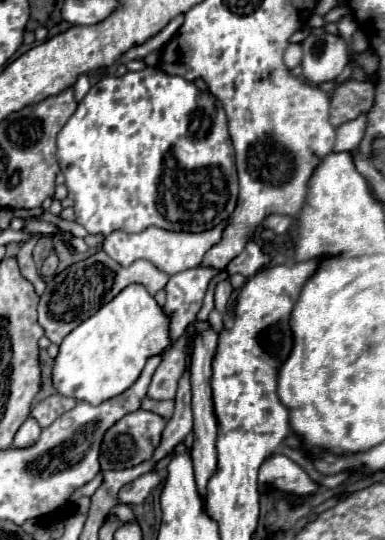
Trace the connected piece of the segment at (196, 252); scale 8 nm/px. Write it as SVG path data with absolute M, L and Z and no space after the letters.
M221 221L221 225L215 225L213 229L207 229L205 233L177 233L177 231L167 231L167 229L157 229L157 227L149 227L141 233L125 233L125 231L113 231L105 243L103 243L103 251L115 259L117 263L121 263L123 267L131 265L137 259L147 259L151 261L155 267L159 267L163 273L167 275L175 275L181 273L185 269L193 269L199 267L205 253L217 245L217 241L221 241L221 233L225 231L227 221Z

